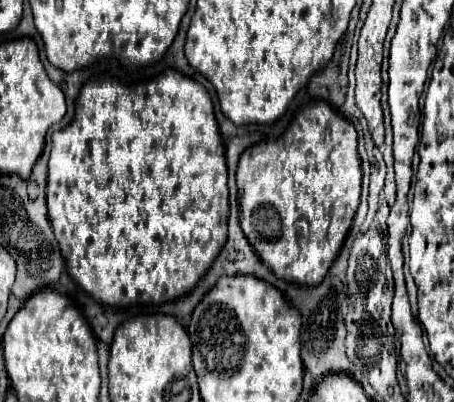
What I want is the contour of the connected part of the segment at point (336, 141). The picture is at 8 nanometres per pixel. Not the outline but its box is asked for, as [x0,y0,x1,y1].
[237,101,361,285]

